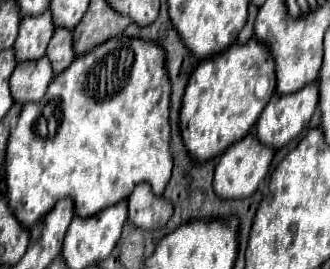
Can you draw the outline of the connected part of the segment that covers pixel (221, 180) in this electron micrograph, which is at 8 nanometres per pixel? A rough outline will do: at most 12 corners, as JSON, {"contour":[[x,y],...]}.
{"contour":[[255,134],[231,144],[215,166],[215,194],[251,196],[273,148]]}

